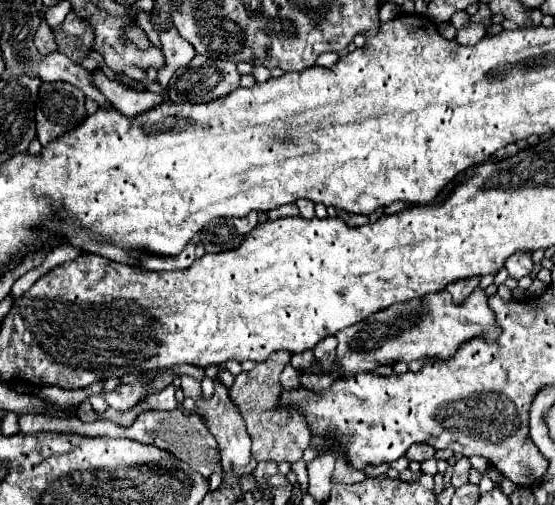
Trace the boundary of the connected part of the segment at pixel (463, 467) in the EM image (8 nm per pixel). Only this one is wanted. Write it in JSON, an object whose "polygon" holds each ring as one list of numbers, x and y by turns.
{"polygon":[[467,458,457,460,457,462,455,462,455,466,453,466,453,482,451,482,451,484,453,484,455,488,463,486,463,484,467,482,469,470,471,470,471,464,469,464,469,460,467,460]]}

